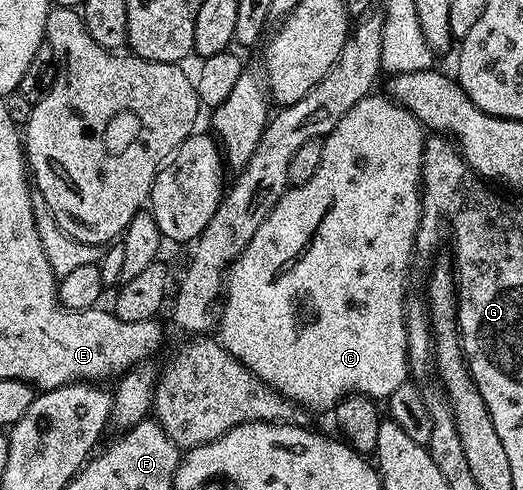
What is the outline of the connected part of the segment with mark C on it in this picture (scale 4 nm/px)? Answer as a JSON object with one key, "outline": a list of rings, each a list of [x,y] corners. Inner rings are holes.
{"outline":[[[371,94],[365,96],[322,140],[320,166],[308,182],[287,187],[286,193],[276,202],[276,206],[260,222],[252,242],[228,269],[224,281],[224,299],[220,304],[220,315],[216,320],[216,339],[232,358],[256,374],[280,395],[293,400],[295,405],[306,408],[333,409],[343,396],[358,392],[361,396],[388,398],[396,386],[407,383],[409,373],[408,334],[405,330],[405,304],[408,295],[406,279],[410,276],[410,262],[415,259],[414,239],[421,218],[422,208],[422,155],[425,152],[427,133],[420,121],[389,95]]]}

